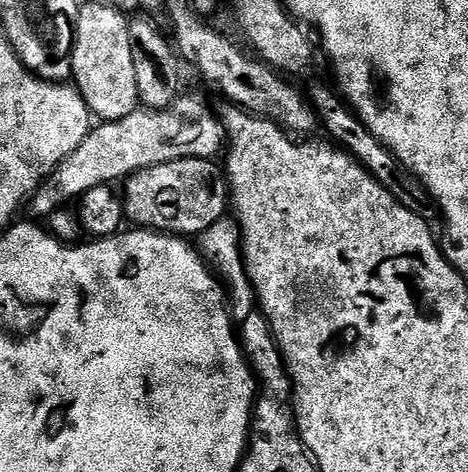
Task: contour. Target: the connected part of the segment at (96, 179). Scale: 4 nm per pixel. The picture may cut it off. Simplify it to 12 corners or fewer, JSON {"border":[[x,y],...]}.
{"border":[[186,95],[96,122],[29,200],[46,217],[165,161],[215,159],[220,116]]}

